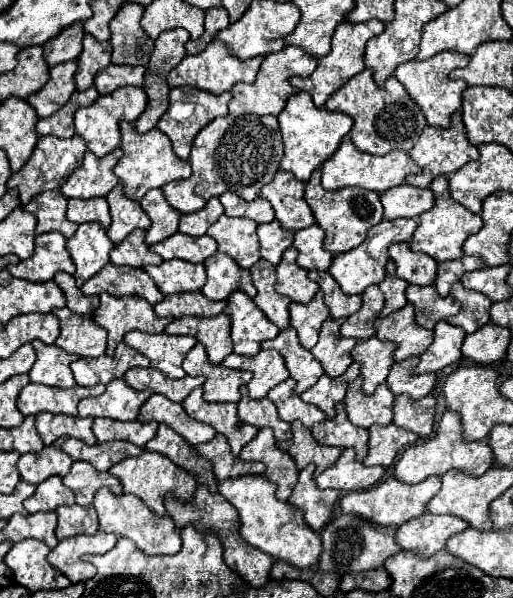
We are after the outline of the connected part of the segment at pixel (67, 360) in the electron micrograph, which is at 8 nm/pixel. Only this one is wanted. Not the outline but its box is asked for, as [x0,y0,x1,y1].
[30,341,76,387]

